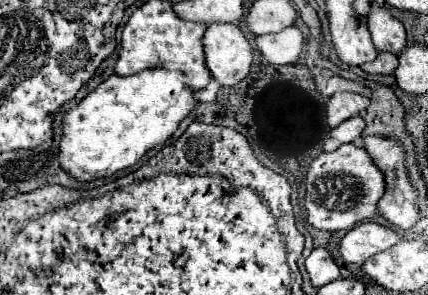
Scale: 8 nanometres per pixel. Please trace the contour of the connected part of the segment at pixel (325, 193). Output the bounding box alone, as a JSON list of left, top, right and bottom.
[305,144,387,230]

